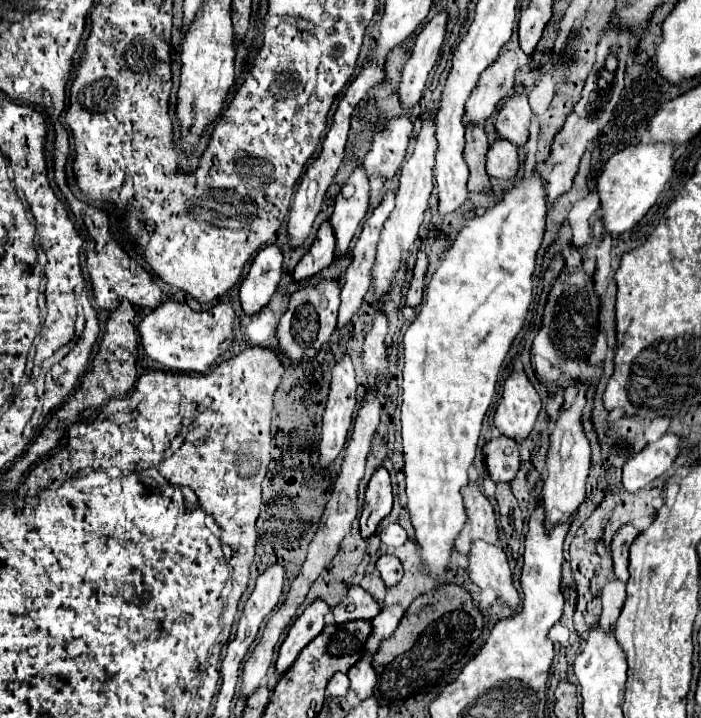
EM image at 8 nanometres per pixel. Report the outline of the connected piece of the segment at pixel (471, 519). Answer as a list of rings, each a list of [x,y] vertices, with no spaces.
[[[468,482],[464,486],[464,508],[466,508],[466,524],[456,536],[456,550],[468,556],[468,544],[472,538],[484,538],[486,542],[498,542],[498,528],[494,518],[494,506],[484,496],[476,482]]]

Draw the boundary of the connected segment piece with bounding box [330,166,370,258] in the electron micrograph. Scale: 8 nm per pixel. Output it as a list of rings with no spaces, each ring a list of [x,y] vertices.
[[[358,166],[354,174],[348,178],[348,182],[342,186],[340,194],[336,196],[334,212],[330,216],[332,230],[336,236],[336,258],[348,252],[350,240],[358,230],[362,218],[366,216],[368,188],[368,176],[364,174],[364,168]]]

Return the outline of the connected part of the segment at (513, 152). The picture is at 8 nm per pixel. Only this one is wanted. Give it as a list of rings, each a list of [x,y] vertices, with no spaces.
[[[494,140],[486,152],[486,172],[488,176],[510,180],[516,176],[520,166],[518,148],[508,140]]]

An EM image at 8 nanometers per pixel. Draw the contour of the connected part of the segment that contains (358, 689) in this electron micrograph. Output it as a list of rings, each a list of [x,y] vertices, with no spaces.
[[[364,656],[356,666],[352,666],[348,670],[348,678],[350,678],[350,690],[356,692],[358,700],[366,700],[372,696],[374,692],[374,684],[376,684],[376,678],[374,678],[374,670],[372,670],[372,662],[370,662],[370,656]]]

